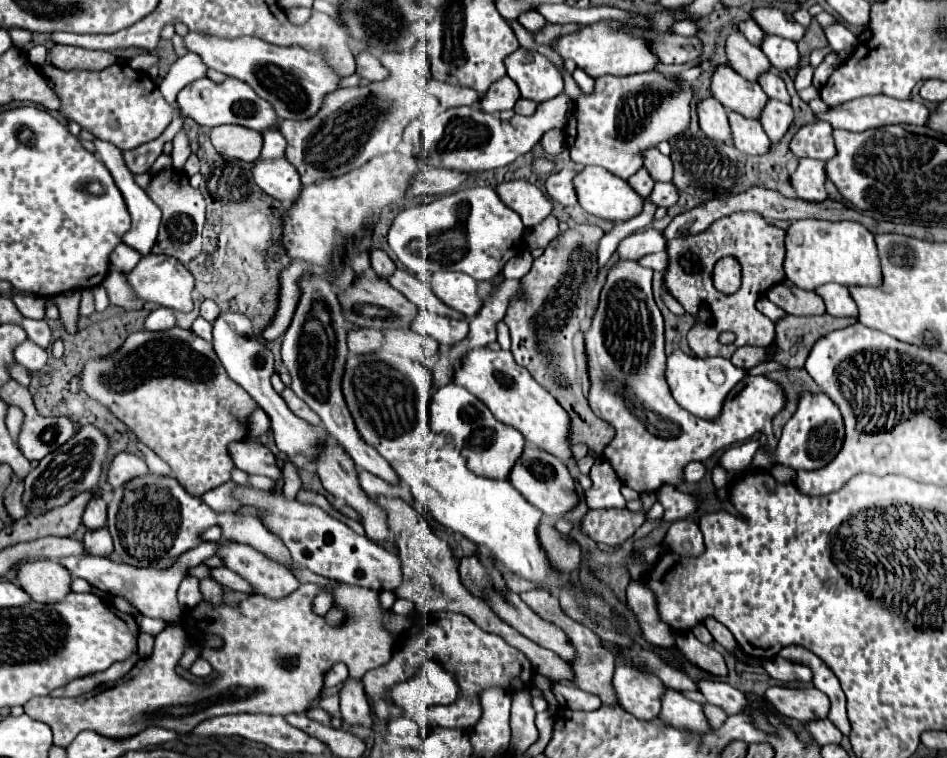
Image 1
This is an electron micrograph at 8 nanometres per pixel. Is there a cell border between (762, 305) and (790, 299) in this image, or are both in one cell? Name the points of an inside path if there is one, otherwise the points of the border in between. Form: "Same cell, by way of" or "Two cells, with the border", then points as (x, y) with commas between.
Two cells, with the border (766, 295), (773, 304), (782, 308), (788, 315)

